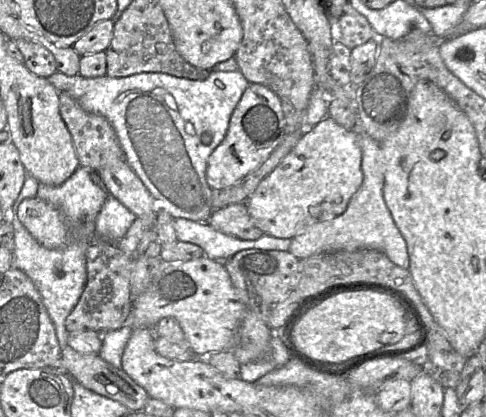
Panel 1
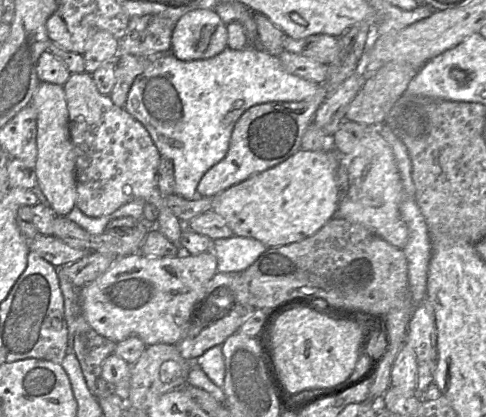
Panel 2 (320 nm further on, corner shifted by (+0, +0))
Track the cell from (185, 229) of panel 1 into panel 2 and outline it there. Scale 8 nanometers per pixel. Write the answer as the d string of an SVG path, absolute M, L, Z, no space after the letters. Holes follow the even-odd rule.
M235 235L212 242L212 252L217 258L219 273L242 273L267 249L266 245L256 239Z

